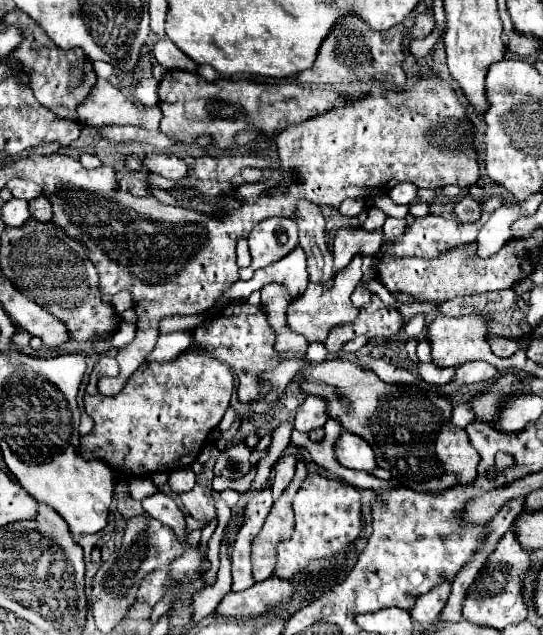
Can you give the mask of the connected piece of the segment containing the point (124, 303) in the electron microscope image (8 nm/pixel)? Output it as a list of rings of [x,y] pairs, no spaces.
[[[123,291],[123,293],[113,295],[111,305],[117,309],[117,313],[123,313],[123,311],[127,311],[127,309],[131,309],[131,307],[133,307],[133,301],[131,301],[131,295]]]

